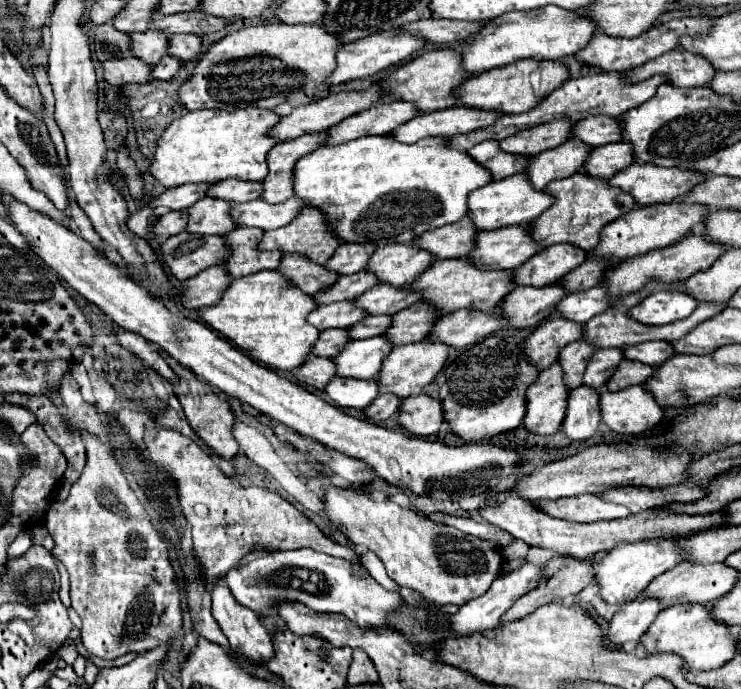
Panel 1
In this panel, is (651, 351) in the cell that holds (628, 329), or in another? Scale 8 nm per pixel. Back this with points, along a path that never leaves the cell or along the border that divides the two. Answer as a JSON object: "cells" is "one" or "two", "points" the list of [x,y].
{"cells":"two","points":[[620,349],[622,346],[633,346],[634,344],[641,344],[652,340],[670,343]]}

